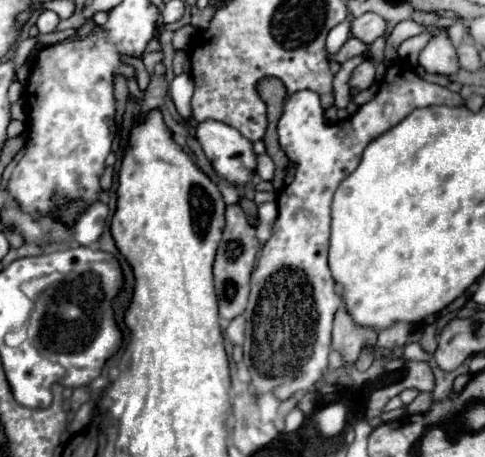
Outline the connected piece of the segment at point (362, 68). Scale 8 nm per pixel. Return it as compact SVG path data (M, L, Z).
M366 59L364 63L360 63L354 69L354 73L352 73L350 81L348 81L350 93L354 95L354 93L360 93L360 91L368 89L372 85L372 81L374 81L374 63L370 59Z

